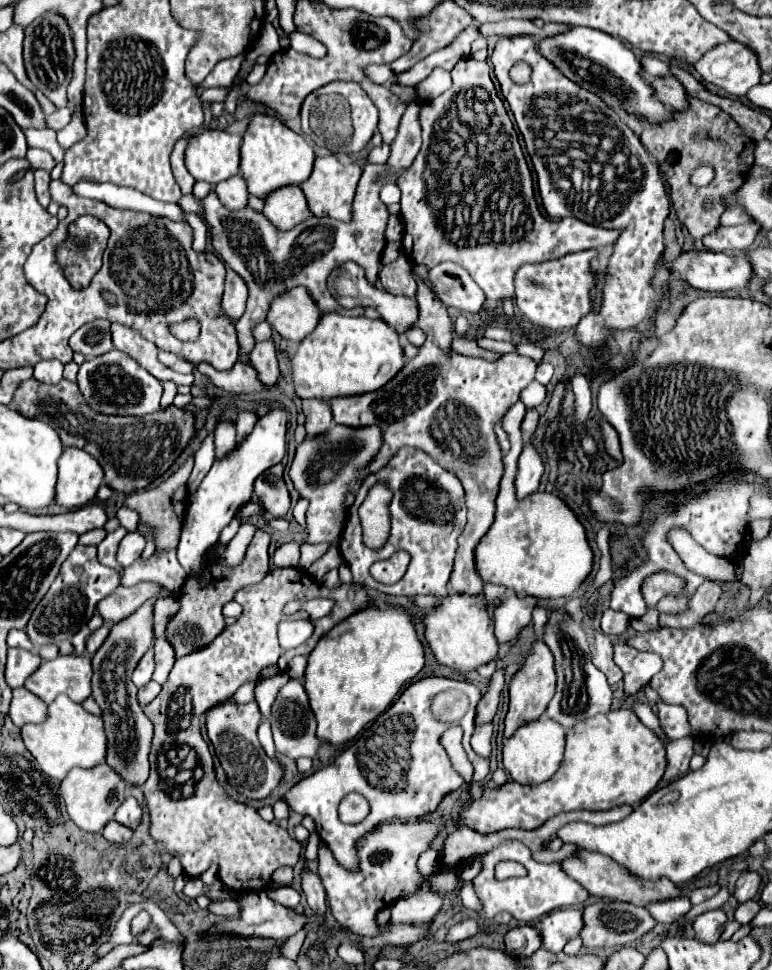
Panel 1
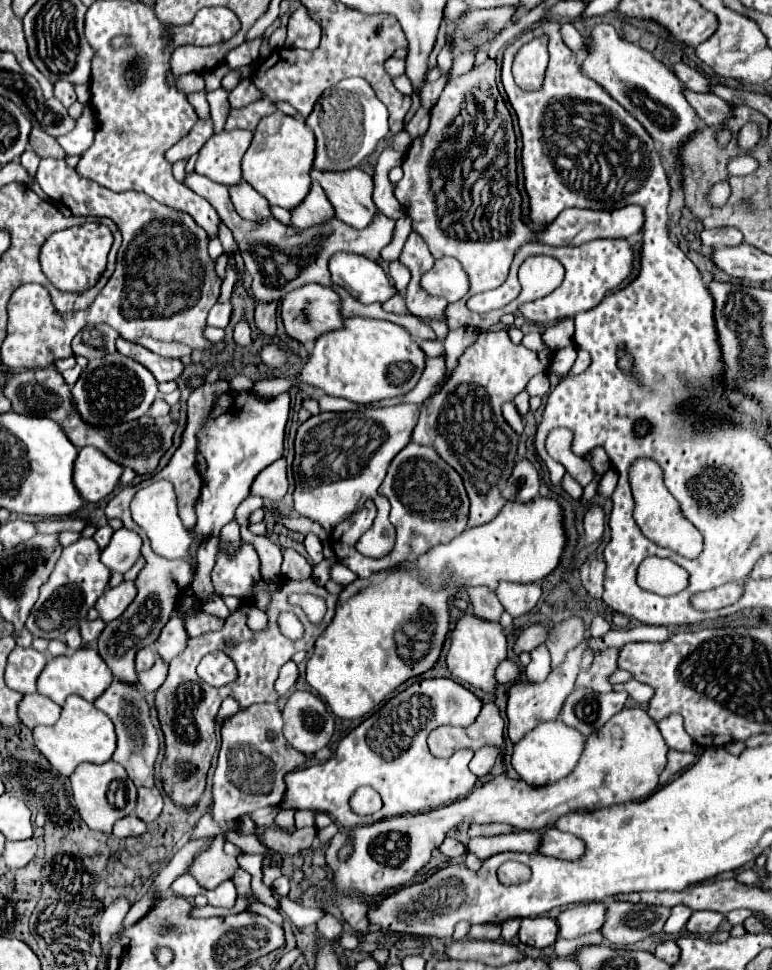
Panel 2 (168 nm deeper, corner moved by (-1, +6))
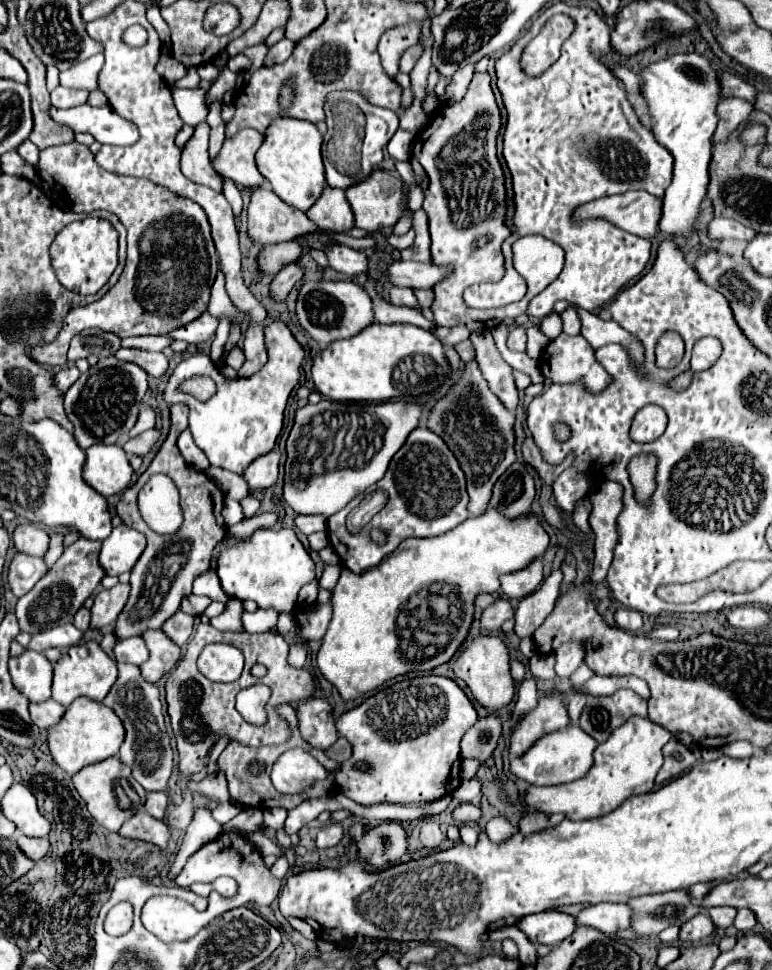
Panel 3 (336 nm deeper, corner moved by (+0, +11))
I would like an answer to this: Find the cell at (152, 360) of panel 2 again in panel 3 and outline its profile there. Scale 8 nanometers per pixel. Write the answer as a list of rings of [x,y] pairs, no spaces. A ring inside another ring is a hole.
[[[120,348],[114,354],[118,360],[134,362],[138,364],[148,376],[162,376],[168,368],[168,358],[162,352],[146,352],[146,350],[134,350],[134,348]]]

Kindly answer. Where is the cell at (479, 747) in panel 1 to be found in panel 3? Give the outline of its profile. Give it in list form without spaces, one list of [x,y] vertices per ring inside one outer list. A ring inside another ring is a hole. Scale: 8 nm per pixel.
[[[462,760],[462,766],[460,766],[460,776],[462,776],[462,780],[474,778],[478,766],[480,766],[480,762],[476,762],[476,760]]]

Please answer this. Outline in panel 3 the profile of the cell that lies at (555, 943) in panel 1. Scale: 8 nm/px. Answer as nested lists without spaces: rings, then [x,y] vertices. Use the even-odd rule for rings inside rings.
[[[598,904],[584,908],[578,916],[578,926],[598,928],[604,934],[632,928],[632,908],[628,904]]]

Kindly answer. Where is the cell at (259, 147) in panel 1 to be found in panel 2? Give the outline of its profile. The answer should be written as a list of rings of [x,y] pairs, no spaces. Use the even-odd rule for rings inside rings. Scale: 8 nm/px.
[[[275,111],[263,117],[253,133],[253,141],[243,157],[241,171],[243,179],[255,187],[269,205],[279,205],[283,209],[293,209],[305,199],[311,185],[311,169],[315,159],[315,137],[313,131],[295,117]]]

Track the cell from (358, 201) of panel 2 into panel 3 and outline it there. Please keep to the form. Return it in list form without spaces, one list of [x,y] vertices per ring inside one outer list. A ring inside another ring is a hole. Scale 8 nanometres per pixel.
[[[376,170],[364,184],[348,188],[346,198],[354,210],[356,228],[368,230],[370,234],[394,226],[402,216],[404,194],[402,180],[396,174]]]

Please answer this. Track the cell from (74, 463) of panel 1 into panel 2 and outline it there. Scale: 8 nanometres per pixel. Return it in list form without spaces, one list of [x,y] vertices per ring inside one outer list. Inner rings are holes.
[[[83,447],[75,459],[73,483],[83,501],[101,501],[115,489],[121,473],[121,465],[109,461],[99,449]]]

